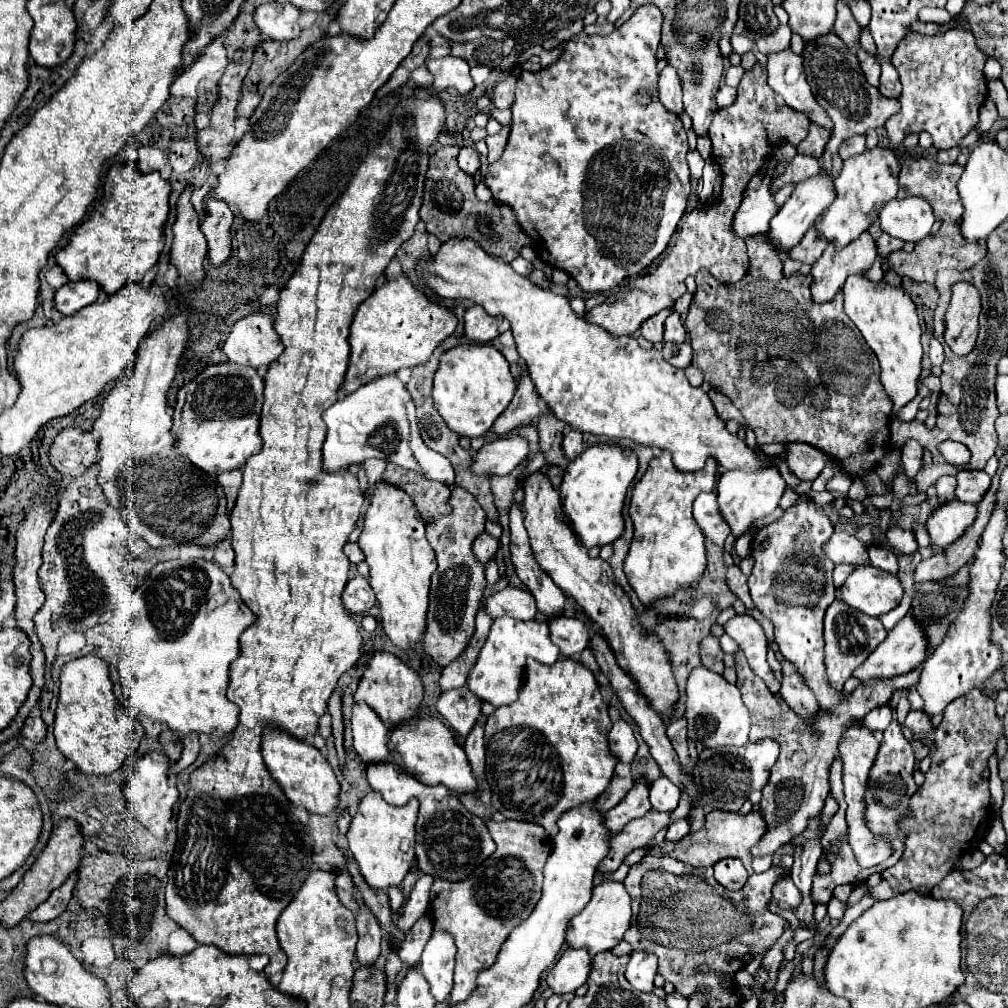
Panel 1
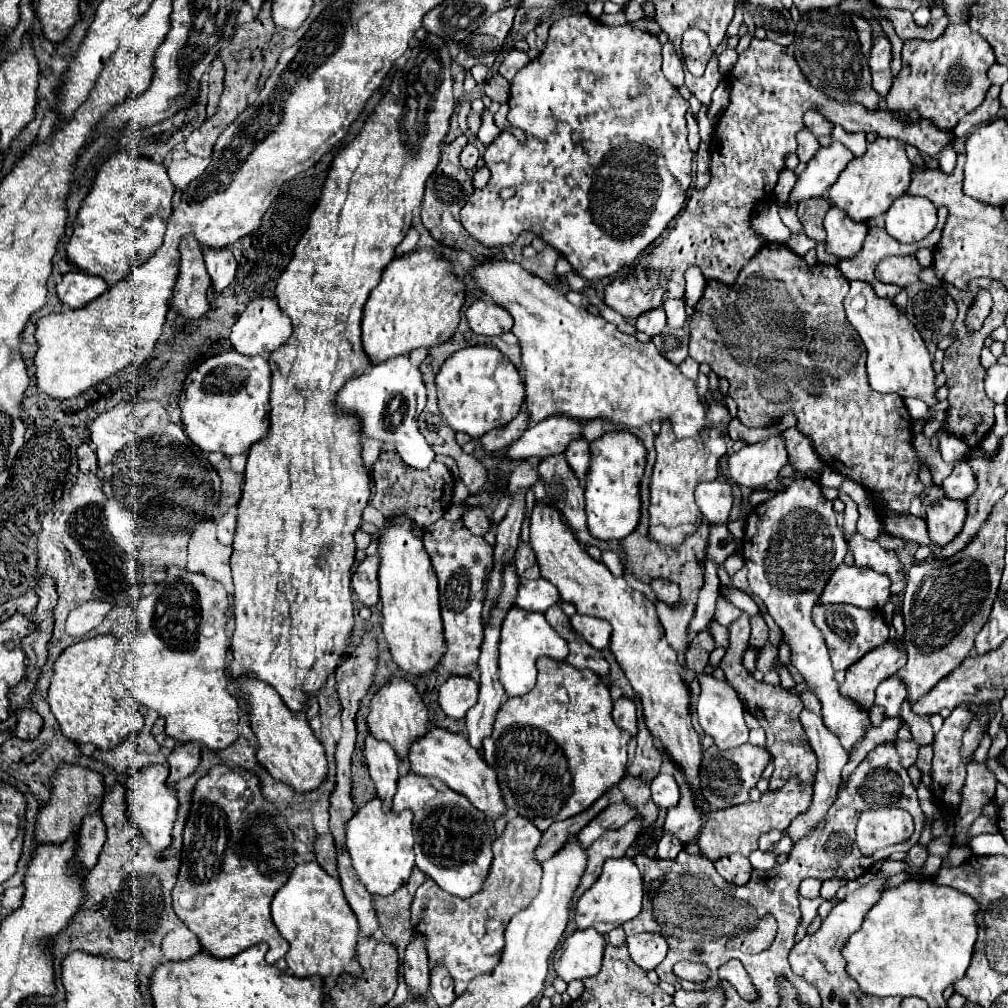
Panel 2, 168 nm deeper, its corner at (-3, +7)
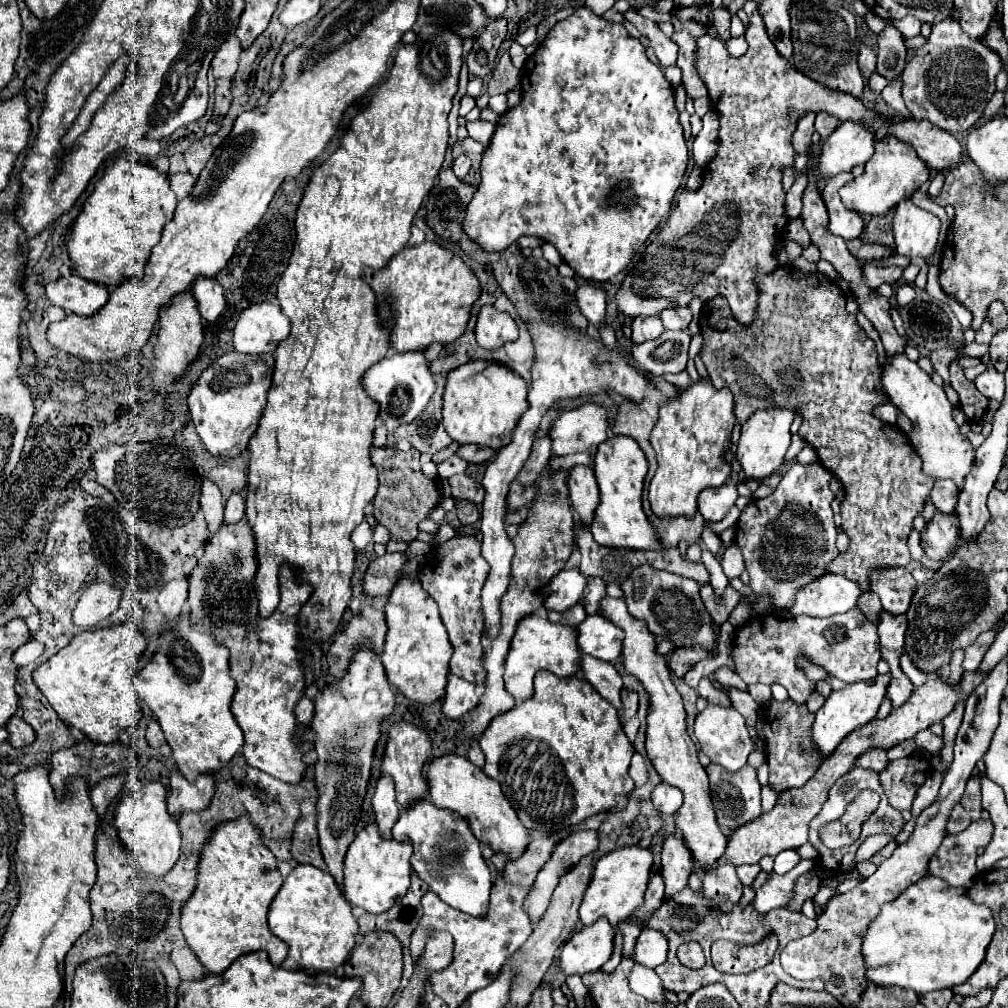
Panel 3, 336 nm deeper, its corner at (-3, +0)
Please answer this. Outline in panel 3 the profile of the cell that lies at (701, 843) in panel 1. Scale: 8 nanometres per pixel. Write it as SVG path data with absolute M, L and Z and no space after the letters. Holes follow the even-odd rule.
M965 672L961 684L949 686L945 678L929 676L929 680L921 688L915 688L911 698L903 706L893 708L891 714L885 720L875 718L869 724L865 724L865 726L853 730L849 736L845 736L845 740L837 746L837 750L831 756L827 756L821 762L819 770L815 772L813 778L809 778L809 782L805 786L781 792L777 804L773 806L773 810L761 814L755 822L749 822L749 824L733 830L731 836L729 836L729 844L727 844L725 856L733 862L733 866L757 864L763 856L777 856L783 850L799 848L801 844L805 844L807 842L807 832L809 832L809 822L811 822L813 816L819 814L821 806L825 804L829 788L843 774L847 774L855 766L855 760L859 756L863 756L871 748L889 750L889 748L901 744L903 740L913 738L917 732L929 728L933 722L941 722L955 708L957 700L959 698L965 700L975 690L975 686L979 686L983 682L983 678L985 676L981 676L979 672Z

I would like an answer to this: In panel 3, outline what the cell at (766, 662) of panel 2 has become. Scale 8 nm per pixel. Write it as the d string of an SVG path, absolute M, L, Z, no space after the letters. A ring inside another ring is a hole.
M849 610L829 618L795 616L791 620L783 620L775 614L751 616L735 630L735 646L731 656L735 662L735 672L745 684L781 684L789 692L789 698L797 704L805 704L816 685L797 666L799 658L825 668L847 684L873 680L877 676L877 662L881 658L877 626L859 610Z

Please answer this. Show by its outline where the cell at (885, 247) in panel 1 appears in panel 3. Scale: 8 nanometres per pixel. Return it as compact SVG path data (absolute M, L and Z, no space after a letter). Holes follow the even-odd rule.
M851 240L851 242L845 242L847 244L847 250L855 256L855 258L861 258L865 262L871 262L871 260L879 260L879 258L885 258L891 254L891 250L887 246L879 246L879 244L863 244L861 240Z

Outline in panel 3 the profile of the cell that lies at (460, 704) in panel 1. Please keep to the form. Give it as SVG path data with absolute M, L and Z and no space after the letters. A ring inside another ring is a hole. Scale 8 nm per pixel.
M451 674L447 684L447 694L443 700L443 714L447 718L459 720L477 704L479 704L479 696L475 692L475 684L465 682L463 678L457 678Z

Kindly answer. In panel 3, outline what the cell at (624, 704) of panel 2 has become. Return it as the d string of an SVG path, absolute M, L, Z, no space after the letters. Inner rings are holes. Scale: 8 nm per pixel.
M623 686L623 690L621 690L621 702L623 702L623 716L625 718L631 718L631 716L637 714L637 702L639 702L637 692L633 692L627 686Z

